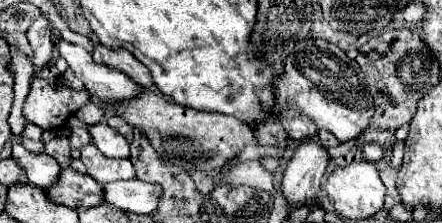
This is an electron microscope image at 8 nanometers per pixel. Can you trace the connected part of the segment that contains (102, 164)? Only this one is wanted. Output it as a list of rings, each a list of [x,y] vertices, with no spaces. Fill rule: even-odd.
[[[94,143],[82,147],[82,163],[88,169],[88,175],[98,183],[110,183],[118,179],[134,179],[134,167],[130,159],[110,159],[102,155]]]

